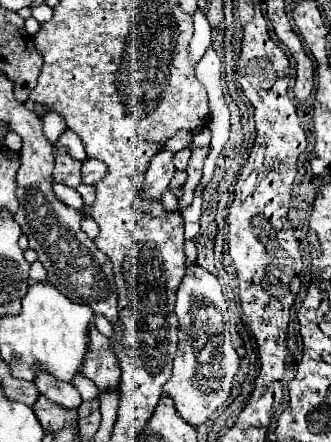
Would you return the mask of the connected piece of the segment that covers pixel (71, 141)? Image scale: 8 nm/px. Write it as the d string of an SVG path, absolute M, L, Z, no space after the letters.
M69 128L61 134L61 138L57 140L55 146L63 146L73 158L79 161L84 161L87 158L86 151L83 144L81 144L81 140L79 140L79 136L73 130L69 130Z

